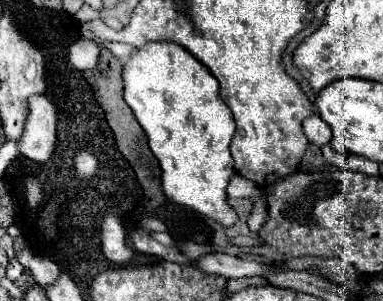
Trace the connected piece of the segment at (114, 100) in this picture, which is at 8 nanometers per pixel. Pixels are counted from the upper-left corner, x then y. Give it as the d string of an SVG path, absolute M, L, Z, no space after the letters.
M107 49L101 51L101 57L99 57L99 65L93 69L93 71L85 71L83 73L85 79L91 83L93 91L95 91L95 99L97 103L103 107L105 111L105 119L109 123L109 127L113 129L115 133L115 141L117 141L117 149L123 153L123 155L137 155L137 153L151 153L147 143L145 143L145 133L141 129L141 125L137 123L137 119L133 117L133 111L129 109L129 105L123 101L123 79L121 79L121 63L119 59L109 53Z

